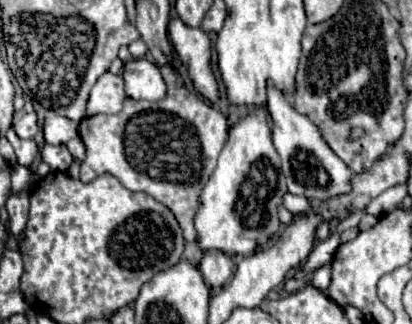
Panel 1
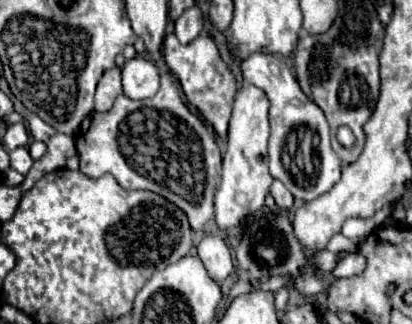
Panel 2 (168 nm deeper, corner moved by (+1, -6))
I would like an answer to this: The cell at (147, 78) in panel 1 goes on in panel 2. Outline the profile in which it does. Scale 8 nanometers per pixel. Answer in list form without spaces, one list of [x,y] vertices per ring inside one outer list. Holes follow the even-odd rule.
[[[136,56],[122,66],[122,90],[132,100],[146,100],[158,92],[160,76],[152,60]]]

